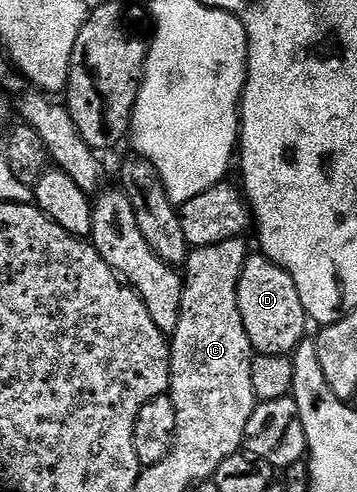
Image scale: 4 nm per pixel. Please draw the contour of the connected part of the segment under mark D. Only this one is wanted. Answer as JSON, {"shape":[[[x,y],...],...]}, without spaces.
{"shape":[[[262,254],[248,255],[237,286],[237,306],[241,310],[241,322],[245,326],[245,334],[249,334],[249,342],[258,355],[291,356],[295,347],[308,335],[309,317],[305,306],[301,306],[301,294],[297,294],[293,278],[284,268],[277,267],[272,260]]]}

